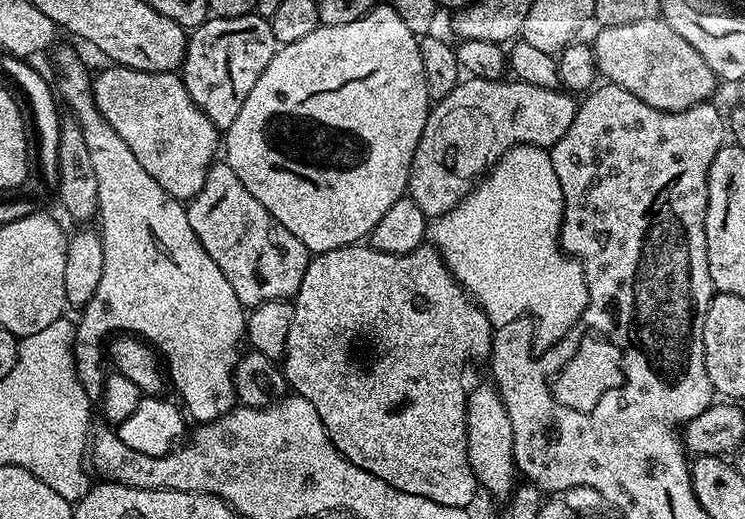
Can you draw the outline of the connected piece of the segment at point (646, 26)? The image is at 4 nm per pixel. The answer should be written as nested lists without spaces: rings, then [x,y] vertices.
[[[645,18],[638,22],[630,22],[630,26],[610,26],[597,31],[592,49],[596,55],[596,67],[599,75],[607,83],[622,86],[622,90],[630,90],[634,98],[642,98],[646,106],[654,106],[663,112],[681,112],[695,104],[702,104],[713,99],[712,91],[718,85],[718,77],[706,66],[706,58],[686,42],[686,38],[678,38],[674,30],[663,18]]]

